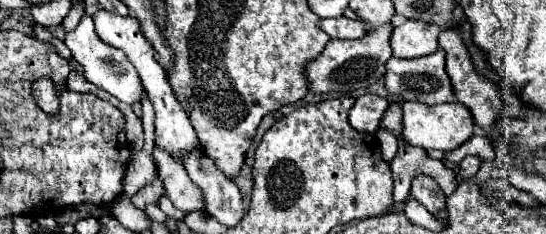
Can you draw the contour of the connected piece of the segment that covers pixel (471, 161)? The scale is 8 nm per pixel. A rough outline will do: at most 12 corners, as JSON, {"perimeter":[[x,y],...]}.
{"perimeter":[[476,156],[460,162],[462,178],[472,178],[480,168]]}

